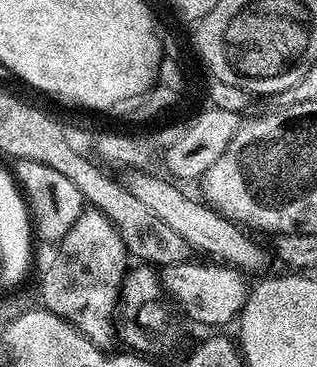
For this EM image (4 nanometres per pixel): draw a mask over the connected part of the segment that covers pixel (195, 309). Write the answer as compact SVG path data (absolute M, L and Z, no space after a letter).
M184 259L161 269L163 288L199 325L227 325L242 313L249 292L249 281L242 269L211 259Z

